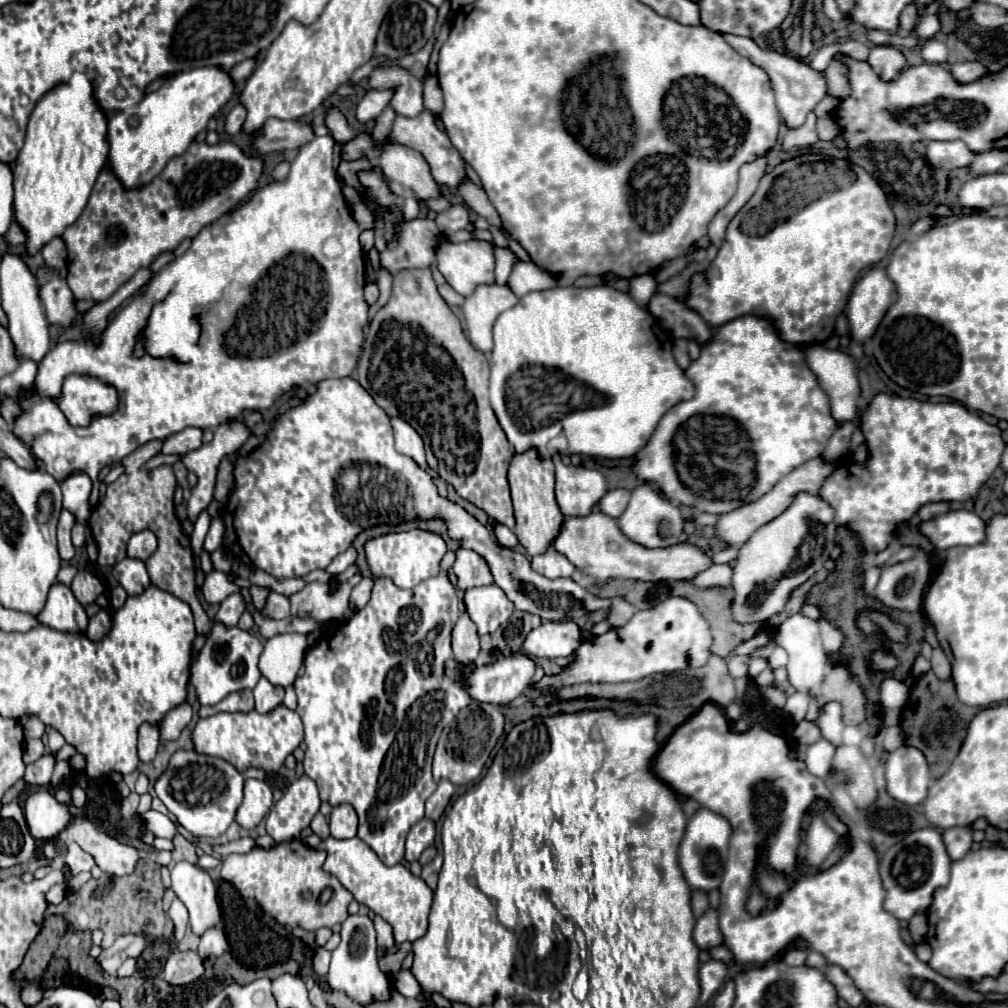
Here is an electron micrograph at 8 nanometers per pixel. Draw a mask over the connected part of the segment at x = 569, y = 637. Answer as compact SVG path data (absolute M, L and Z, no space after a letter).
M547 622L531 630L523 640L523 650L537 658L567 658L581 644L575 622Z

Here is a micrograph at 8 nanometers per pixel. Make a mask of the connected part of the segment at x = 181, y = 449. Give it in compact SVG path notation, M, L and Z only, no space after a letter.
M189 428L189 430L183 430L181 434L173 434L169 442L163 442L161 452L163 454L187 454L201 446L201 436L203 436L201 428Z

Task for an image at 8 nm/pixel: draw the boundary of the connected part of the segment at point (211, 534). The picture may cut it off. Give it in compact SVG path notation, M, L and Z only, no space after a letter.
M213 518L211 528L207 532L207 538L205 538L205 544L203 544L205 550L213 552L213 550L221 548L223 546L223 534L225 534L225 522L223 522L223 518Z

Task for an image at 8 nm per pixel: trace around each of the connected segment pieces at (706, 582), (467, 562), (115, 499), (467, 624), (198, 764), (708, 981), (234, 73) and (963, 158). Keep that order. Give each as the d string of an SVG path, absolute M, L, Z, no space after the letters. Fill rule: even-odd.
M715 564L709 570L705 570L705 574L697 574L697 578L693 578L693 584L703 586L703 588L731 586L731 580L733 580L733 566L731 564Z
M467 548L457 550L457 560L453 564L453 572L457 574L459 588L463 588L463 590L469 590L475 586L489 586L495 582L485 558L481 554L477 554L475 550L467 550Z
M169 464L157 466L153 470L141 468L135 472L123 472L115 482L111 482L107 486L105 498L93 508L93 512L87 520L87 526L93 534L93 540L99 550L99 556L97 556L99 566L115 566L117 562L121 562L127 556L127 542L135 532L141 532L143 528L153 530L159 538L159 545L156 552L151 554L146 561L151 582L153 582L153 576L157 576L157 570L161 566L173 568L173 570L159 570L157 586L161 586L161 590L169 590L173 596L181 598L183 602L187 602L191 606L193 616L195 616L197 634L205 636L209 632L211 620L195 594L193 552L191 552L189 536L185 536L181 530L181 522L177 528L177 516L175 516L175 506L173 506L175 488L177 488L177 480L175 480L173 468ZM177 540L179 540L179 552L177 552Z
M467 610L461 612L453 628L453 656L455 662L475 662L479 656L479 634Z
M177 750L169 760L167 770L155 782L155 792L187 832L203 838L219 836L231 826L243 800L243 782L245 778L241 772L223 758L213 758L195 750Z
M709 960L699 970L699 984L701 984L701 996L699 1002L705 1004L725 982L727 976L727 964L719 960Z
M245 58L245 62L239 62L237 66L233 66L233 68L231 68L231 78L233 78L233 82L247 80L247 78L253 74L255 66L257 66L257 58Z
M961 140L953 142L927 142L927 160L933 168L955 170L965 168L973 162L975 154Z

